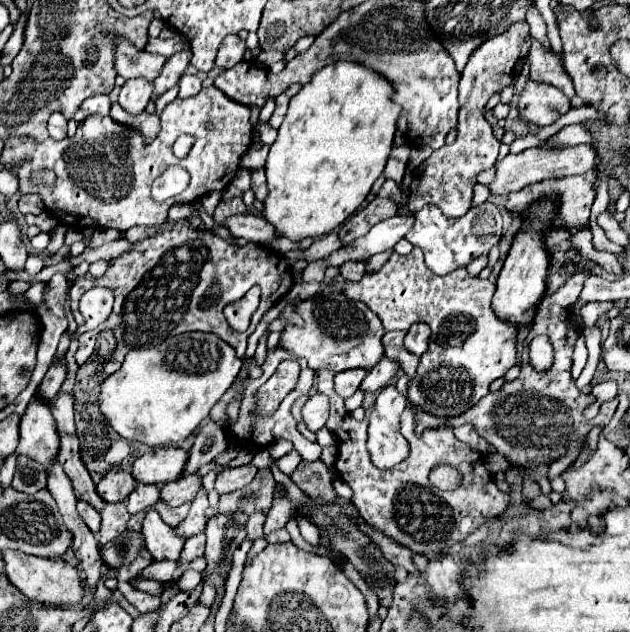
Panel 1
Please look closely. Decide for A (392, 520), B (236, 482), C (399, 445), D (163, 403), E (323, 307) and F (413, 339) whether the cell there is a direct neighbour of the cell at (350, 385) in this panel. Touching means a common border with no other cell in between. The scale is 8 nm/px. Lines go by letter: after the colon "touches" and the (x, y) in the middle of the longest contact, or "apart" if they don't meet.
A: touches (336, 389)
B: apart
C: apart
D: apart
E: touches (353, 368)
F: apart

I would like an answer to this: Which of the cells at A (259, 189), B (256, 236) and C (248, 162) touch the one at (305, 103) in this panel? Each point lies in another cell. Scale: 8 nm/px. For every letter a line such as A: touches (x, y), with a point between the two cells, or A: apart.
A: touches (266, 183)
B: touches (269, 225)
C: touches (267, 156)

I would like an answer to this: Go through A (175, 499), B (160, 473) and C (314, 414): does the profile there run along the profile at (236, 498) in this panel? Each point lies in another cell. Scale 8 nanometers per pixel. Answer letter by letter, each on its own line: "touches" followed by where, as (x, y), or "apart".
A: apart
B: apart
C: apart

